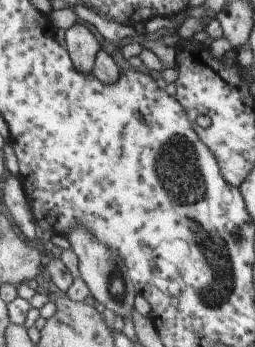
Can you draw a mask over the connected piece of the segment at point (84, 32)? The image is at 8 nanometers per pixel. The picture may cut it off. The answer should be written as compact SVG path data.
M82 21L76 22L71 28L66 29L65 44L76 70L80 74L92 73L96 54L100 52L101 47L96 36Z

